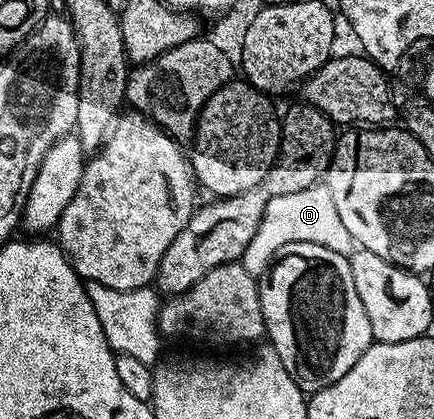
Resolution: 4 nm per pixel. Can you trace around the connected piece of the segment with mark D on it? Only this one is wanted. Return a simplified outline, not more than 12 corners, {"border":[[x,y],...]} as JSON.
{"border":[[318,185],[275,197],[239,262],[259,277],[291,241],[335,253],[351,233]]}

